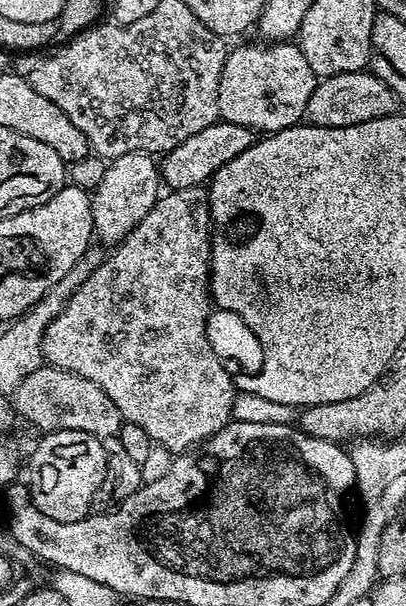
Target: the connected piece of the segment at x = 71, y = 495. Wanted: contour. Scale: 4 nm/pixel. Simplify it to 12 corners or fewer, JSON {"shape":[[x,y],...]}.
{"shape":[[90,432],[45,433],[27,459],[33,506],[93,513],[106,452]]}

